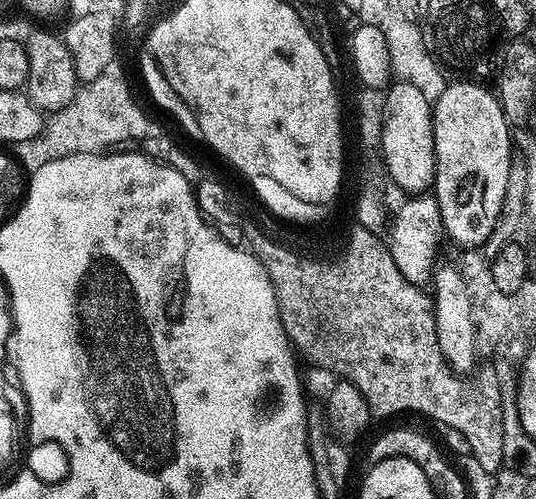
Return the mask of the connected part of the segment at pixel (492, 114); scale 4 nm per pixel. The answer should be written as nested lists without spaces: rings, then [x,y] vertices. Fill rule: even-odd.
[[[454,80],[451,81],[443,90],[443,94],[438,98],[438,101],[433,103],[434,108],[434,155],[436,156],[436,164],[434,165],[434,185],[432,187],[432,195],[438,201],[439,212],[442,217],[442,229],[445,237],[450,237],[452,241],[459,242],[462,246],[481,247],[485,243],[489,234],[496,226],[497,217],[500,216],[501,204],[504,203],[504,190],[508,183],[508,172],[512,157],[510,150],[510,130],[511,123],[506,121],[502,104],[498,100],[497,93],[493,89],[485,90],[485,85],[479,84],[474,80]]]

